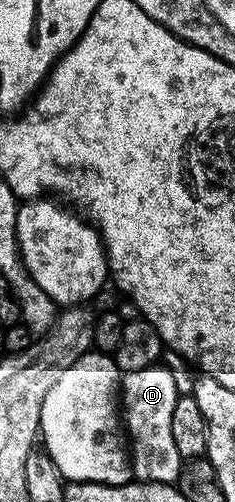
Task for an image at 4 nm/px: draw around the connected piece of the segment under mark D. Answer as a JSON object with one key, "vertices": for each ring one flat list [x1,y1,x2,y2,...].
{"vertices":[[165,364,139,368,139,372,121,375,119,402,123,407,123,426,127,431,128,445,131,447,131,474,138,482,176,483,183,460,179,456,179,448,175,448,175,439,171,432,171,412,175,412,178,397,177,378]]}

